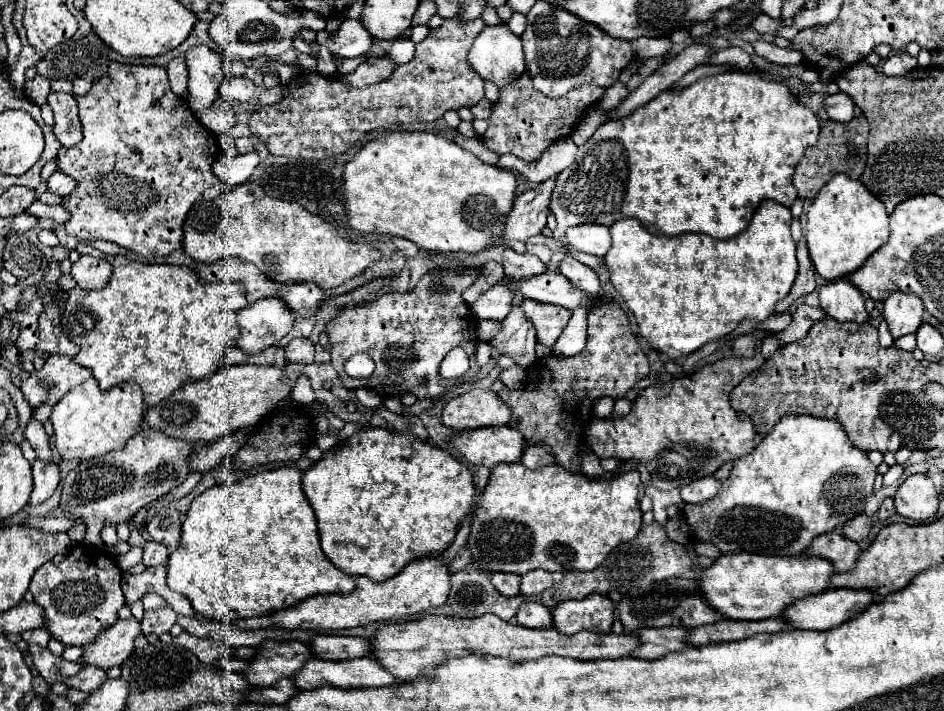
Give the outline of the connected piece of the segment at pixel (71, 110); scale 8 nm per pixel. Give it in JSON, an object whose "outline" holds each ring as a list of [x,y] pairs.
{"outline":[[[53,92],[47,98],[47,104],[53,110],[55,116],[55,136],[61,142],[61,146],[77,146],[83,138],[81,122],[79,122],[79,110],[73,94],[63,94],[63,92]]]}

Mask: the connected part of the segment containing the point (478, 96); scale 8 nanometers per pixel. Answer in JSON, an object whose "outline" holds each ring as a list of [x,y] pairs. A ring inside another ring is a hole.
{"outline":[[[481,18],[469,24],[445,20],[417,44],[411,62],[397,66],[389,80],[361,90],[347,89],[319,72],[299,70],[287,84],[281,102],[263,106],[259,112],[251,114],[249,130],[261,138],[275,156],[323,160],[347,152],[367,132],[379,128],[389,130],[409,122],[435,122],[447,110],[471,108],[485,98],[483,80],[467,70],[469,48],[483,28],[485,22]]]}

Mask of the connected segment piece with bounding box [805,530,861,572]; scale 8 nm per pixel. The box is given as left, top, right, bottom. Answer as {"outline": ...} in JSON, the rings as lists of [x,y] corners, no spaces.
{"outline":[[[833,530],[833,532],[827,532],[827,534],[815,538],[805,554],[817,556],[817,558],[827,558],[833,564],[835,572],[847,572],[855,566],[859,552],[861,552],[861,544],[849,542],[837,530]]]}

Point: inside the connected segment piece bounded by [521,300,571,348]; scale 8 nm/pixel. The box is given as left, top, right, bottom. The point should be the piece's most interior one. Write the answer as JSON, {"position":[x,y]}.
{"position":[549,320]}

